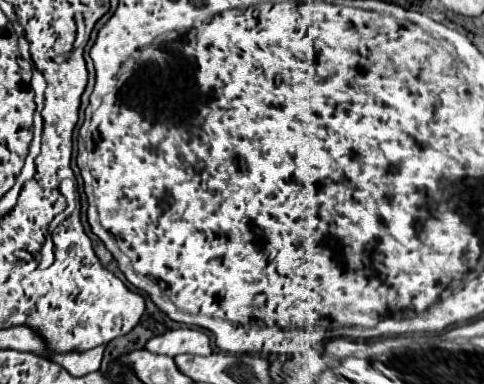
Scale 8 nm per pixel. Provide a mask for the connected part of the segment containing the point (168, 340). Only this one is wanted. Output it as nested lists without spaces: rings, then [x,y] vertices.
[[[188,327],[170,329],[162,335],[152,337],[144,349],[150,353],[168,355],[168,357],[176,357],[180,353],[192,353],[192,355],[212,353],[208,335],[202,333],[200,329],[188,329]]]

